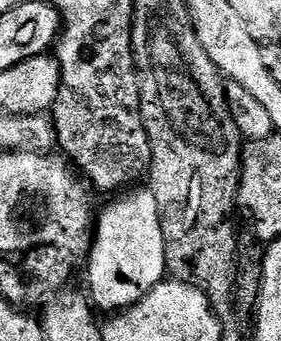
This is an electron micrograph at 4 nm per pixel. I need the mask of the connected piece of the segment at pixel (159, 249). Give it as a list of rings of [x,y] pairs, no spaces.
[[[150,191],[130,192],[97,213],[85,272],[90,283],[89,299],[106,314],[131,308],[162,283],[167,275],[166,243],[158,203]]]

